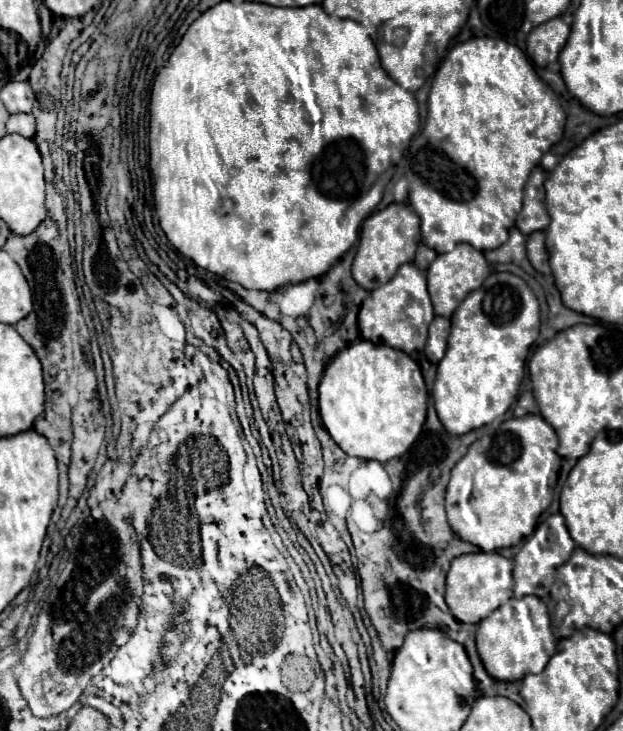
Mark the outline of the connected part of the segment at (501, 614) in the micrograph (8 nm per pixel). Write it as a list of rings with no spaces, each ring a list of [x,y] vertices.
[[[523,596],[521,600],[511,598],[507,604],[499,606],[491,616],[487,616],[477,624],[477,652],[481,656],[487,674],[493,676],[495,680],[513,682],[513,680],[523,680],[527,674],[543,672],[547,660],[557,652],[547,606],[537,596]]]

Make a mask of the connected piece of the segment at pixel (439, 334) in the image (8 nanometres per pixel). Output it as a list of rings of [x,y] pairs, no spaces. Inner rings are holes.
[[[435,316],[433,322],[429,324],[429,338],[427,338],[427,344],[425,344],[425,354],[433,364],[437,364],[443,358],[449,328],[451,328],[449,318],[443,318],[443,316]]]

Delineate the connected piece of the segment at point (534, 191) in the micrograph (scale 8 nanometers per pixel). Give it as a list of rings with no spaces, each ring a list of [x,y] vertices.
[[[537,166],[531,176],[529,182],[525,186],[525,198],[523,198],[523,208],[517,216],[517,228],[529,236],[531,232],[537,230],[545,230],[549,224],[549,214],[545,208],[545,188],[543,188],[545,176],[543,176],[543,168]]]

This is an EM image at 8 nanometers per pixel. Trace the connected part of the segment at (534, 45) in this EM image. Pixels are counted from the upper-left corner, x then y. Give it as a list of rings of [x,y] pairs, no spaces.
[[[547,20],[535,26],[527,36],[527,56],[535,66],[547,66],[557,60],[559,50],[569,38],[569,26],[561,20]]]

